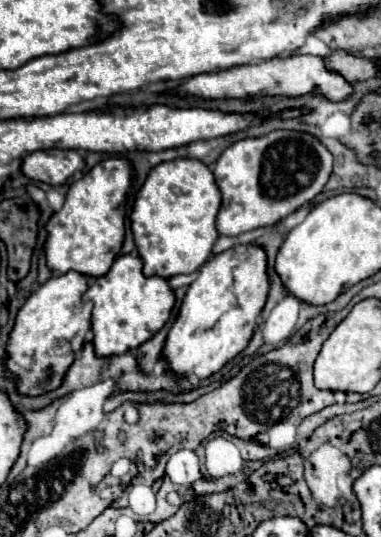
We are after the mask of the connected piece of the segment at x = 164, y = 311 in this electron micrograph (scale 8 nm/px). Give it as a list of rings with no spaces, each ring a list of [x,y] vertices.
[[[122,254],[114,260],[108,274],[90,280],[86,296],[92,300],[92,332],[98,356],[124,354],[150,340],[170,318],[174,308],[174,290],[166,278],[144,276],[142,258]]]

